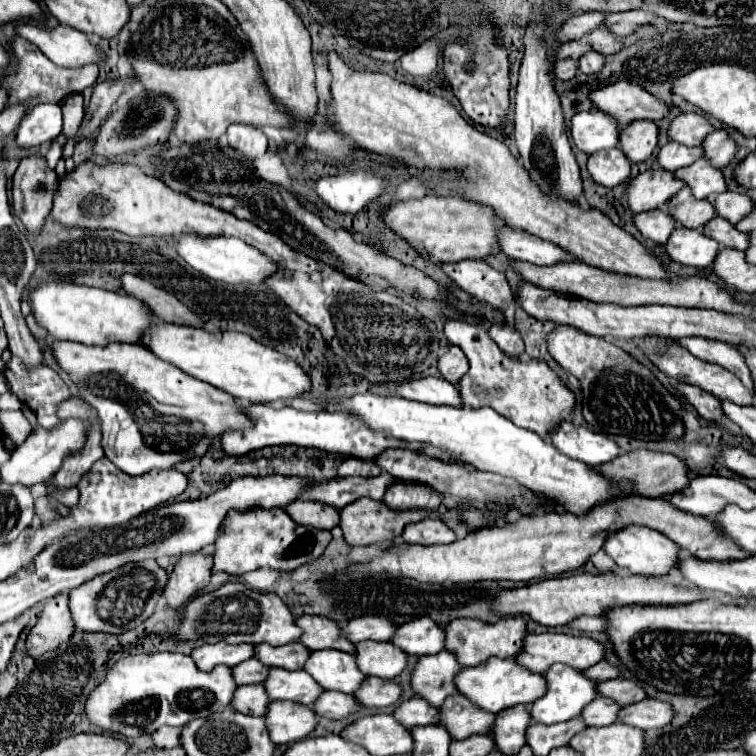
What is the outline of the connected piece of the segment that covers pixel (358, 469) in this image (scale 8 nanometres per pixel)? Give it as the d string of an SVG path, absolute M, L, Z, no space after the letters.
M346 458L340 468L338 476L378 476L382 470L372 460L360 460L360 458Z

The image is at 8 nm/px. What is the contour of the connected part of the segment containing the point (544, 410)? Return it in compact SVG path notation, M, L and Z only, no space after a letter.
M446 318L444 322L464 324L464 354L470 360L470 370L458 382L462 406L490 406L516 426L548 438L550 428L562 420L562 412L570 412L574 406L574 394L562 384L558 374L544 360L508 356L492 342L488 330L478 322L468 322L464 318Z

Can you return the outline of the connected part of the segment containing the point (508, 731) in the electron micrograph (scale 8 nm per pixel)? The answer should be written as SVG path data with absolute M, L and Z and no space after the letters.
M514 706L512 710L498 714L492 728L496 748L502 754L518 754L518 750L526 744L526 730L532 722L534 720L528 706Z

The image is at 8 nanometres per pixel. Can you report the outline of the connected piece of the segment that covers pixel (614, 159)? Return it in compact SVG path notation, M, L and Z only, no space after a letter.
M620 148L598 150L598 154L592 154L588 158L588 172L594 178L594 182L614 188L630 182L632 162L624 156Z

